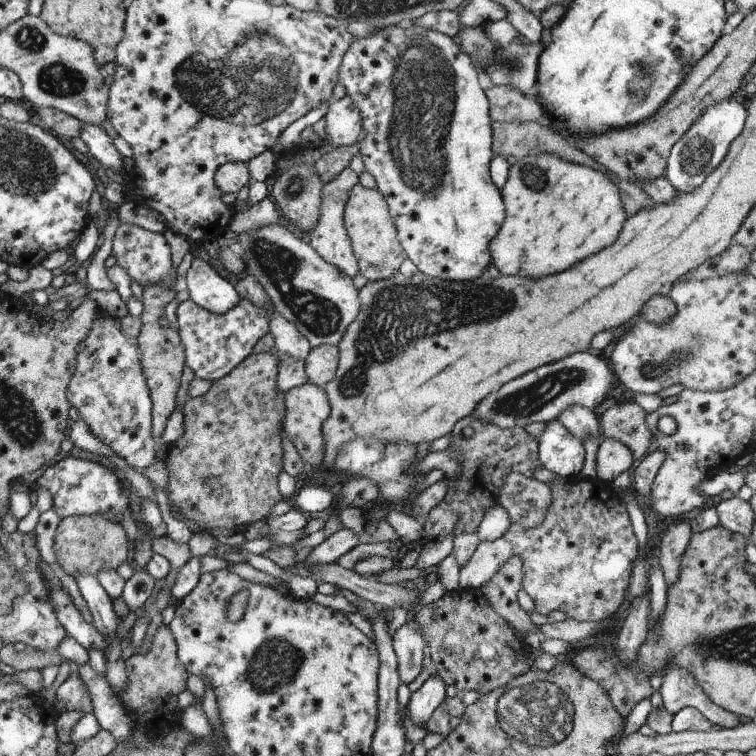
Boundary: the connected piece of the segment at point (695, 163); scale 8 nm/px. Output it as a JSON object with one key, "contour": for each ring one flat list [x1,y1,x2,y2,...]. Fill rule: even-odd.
{"contour":[[731,97,704,110,704,114,692,124,692,128,685,136,676,141,667,160,666,178,677,192,690,194,692,190,704,184,708,174,712,174,724,160,732,141,740,136,746,116,748,116,746,108]]}

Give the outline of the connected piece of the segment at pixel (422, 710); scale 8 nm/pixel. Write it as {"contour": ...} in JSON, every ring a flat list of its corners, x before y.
{"contour":[[433,673,408,701,408,716,416,726,427,724,438,706,445,702,447,686,440,675]]}

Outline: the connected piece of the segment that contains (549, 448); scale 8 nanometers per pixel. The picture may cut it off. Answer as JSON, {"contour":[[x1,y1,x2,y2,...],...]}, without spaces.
{"contour":[[558,419,547,423,544,432,537,438,538,446,540,446,539,456,542,467,564,478,580,475,586,460,586,450,583,442,576,436,572,436]]}

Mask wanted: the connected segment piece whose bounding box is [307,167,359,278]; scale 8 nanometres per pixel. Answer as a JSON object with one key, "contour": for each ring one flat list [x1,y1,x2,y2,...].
{"contour":[[346,167,336,178,330,182,324,182,322,186,322,202,320,202,320,216,314,230,310,233,310,237,307,238,312,248,320,255,320,258,333,264,350,278,354,278,356,274,359,274,359,268,350,237,344,226,344,210,351,188,358,184,358,176,359,174,356,174,352,168]]}

